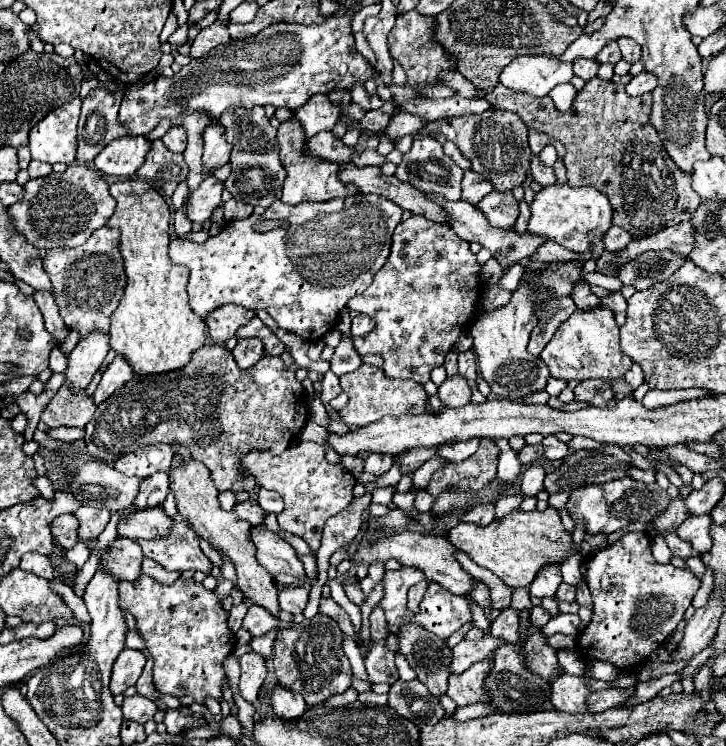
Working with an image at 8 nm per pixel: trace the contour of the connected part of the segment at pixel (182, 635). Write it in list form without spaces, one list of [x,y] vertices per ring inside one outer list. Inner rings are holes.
[[[141,574],[137,580],[119,582],[119,604],[123,610],[131,612],[137,620],[137,628],[141,636],[145,638],[147,650],[151,652],[155,664],[153,664],[153,684],[159,692],[169,694],[169,696],[193,696],[197,702],[205,700],[207,696],[213,696],[221,700],[221,686],[225,682],[225,670],[223,670],[223,660],[233,652],[237,638],[227,626],[229,612],[223,610],[221,600],[217,598],[215,592],[205,590],[203,584],[195,582],[193,578],[189,580],[177,580],[175,584],[161,584],[153,580],[147,574]]]

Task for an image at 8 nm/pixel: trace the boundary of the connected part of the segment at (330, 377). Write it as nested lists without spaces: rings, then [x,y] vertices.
[[[331,370],[325,374],[323,382],[321,382],[321,402],[327,406],[335,396],[339,396],[343,390],[339,386],[339,376],[333,374]]]

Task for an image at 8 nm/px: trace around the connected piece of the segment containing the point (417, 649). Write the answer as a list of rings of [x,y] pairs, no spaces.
[[[417,626],[401,628],[397,638],[399,652],[415,670],[417,680],[421,680],[433,696],[445,694],[451,650],[441,640],[437,640],[437,636],[429,636],[429,632],[425,634],[423,628]]]

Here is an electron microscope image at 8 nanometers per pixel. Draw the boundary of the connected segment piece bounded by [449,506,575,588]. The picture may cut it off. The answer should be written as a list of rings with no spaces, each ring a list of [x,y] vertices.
[[[551,506],[545,512],[513,510],[501,522],[491,522],[487,528],[461,522],[451,528],[449,542],[453,542],[459,550],[467,552],[479,566],[491,570],[511,588],[529,586],[543,566],[563,564],[575,550],[571,534],[563,528],[559,512]]]

